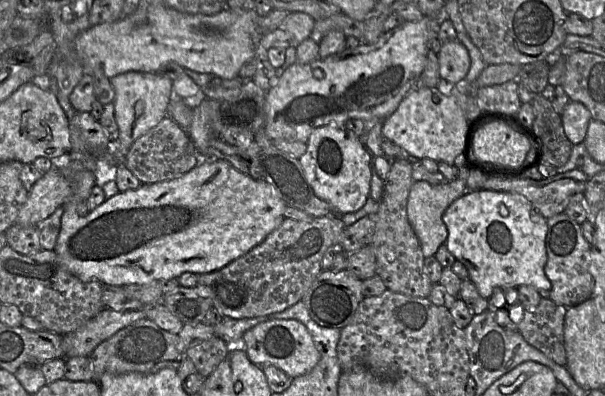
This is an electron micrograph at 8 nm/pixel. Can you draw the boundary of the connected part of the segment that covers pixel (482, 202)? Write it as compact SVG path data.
M484 189L467 191L448 206L442 219L448 231L445 246L467 268L469 279L483 298L488 300L496 288L509 289L522 285L533 287L543 298L549 297L552 285L544 272L547 261L547 219L524 196Z

